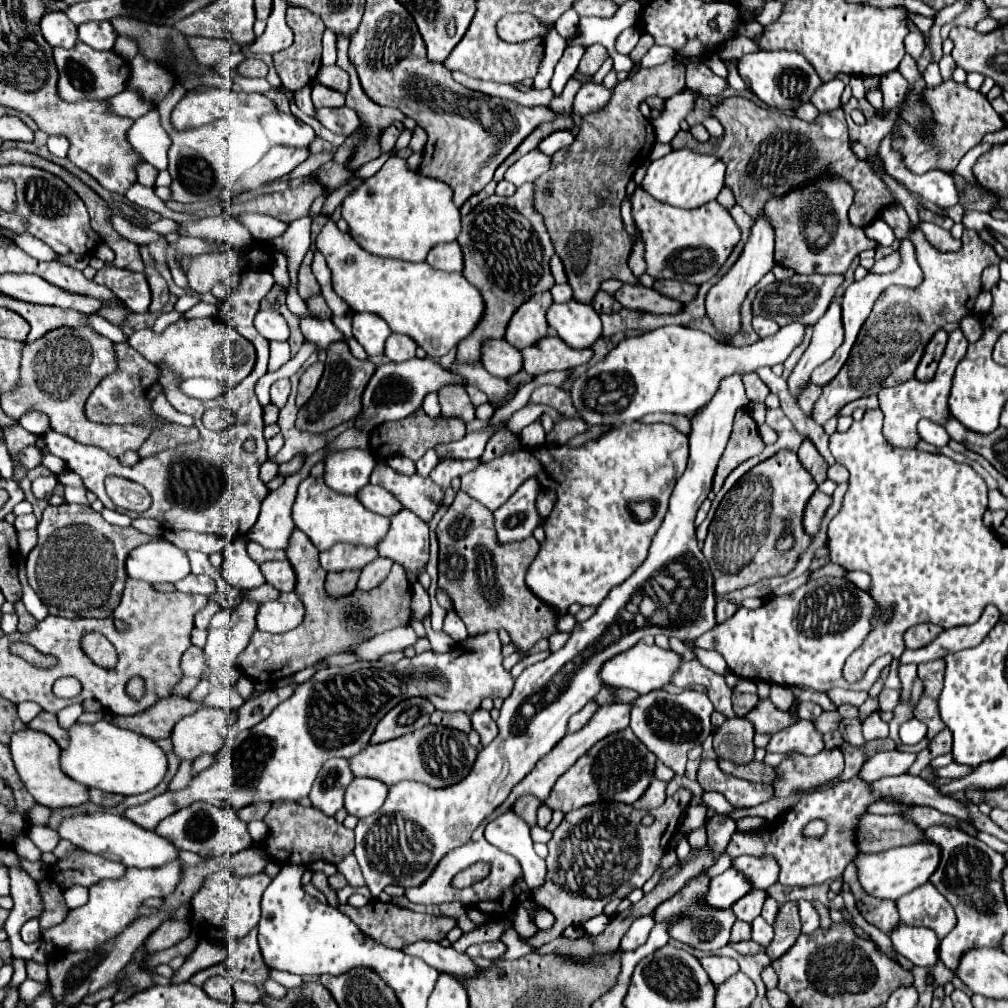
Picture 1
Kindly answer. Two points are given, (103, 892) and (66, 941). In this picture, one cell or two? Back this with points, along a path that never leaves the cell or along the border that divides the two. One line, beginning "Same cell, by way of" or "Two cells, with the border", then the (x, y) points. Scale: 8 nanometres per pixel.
Same cell, by way of (90, 919)

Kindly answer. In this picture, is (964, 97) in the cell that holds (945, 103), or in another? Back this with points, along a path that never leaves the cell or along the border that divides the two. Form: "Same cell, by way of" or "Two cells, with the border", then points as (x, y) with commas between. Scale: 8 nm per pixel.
Same cell, by way of (945, 105)

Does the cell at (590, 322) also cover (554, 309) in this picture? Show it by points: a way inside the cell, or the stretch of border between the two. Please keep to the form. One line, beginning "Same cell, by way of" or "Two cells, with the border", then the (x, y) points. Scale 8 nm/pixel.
Same cell, by way of (592, 325)

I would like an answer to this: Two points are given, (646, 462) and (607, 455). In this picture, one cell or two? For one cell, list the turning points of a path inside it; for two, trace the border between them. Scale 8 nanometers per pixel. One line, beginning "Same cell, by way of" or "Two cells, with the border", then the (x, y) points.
Same cell, by way of (624, 463)

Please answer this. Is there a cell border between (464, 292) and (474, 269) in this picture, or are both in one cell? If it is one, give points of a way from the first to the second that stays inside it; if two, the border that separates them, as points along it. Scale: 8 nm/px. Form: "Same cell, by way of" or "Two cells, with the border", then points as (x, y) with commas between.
Two cells, with the border (457, 347), (461, 340), (464, 340), (471, 332), (474, 332), (476, 325), (483, 317), (485, 309), (481, 293), (461, 273)

